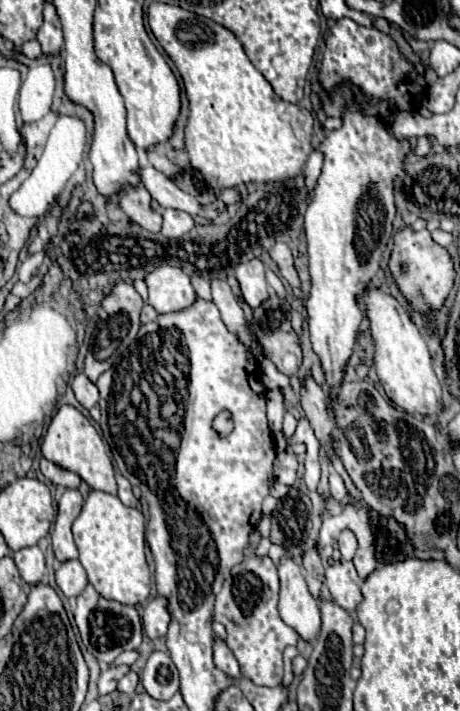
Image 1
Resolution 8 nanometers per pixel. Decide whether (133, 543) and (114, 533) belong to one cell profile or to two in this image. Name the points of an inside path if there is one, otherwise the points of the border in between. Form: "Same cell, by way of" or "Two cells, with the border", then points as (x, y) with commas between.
Same cell, by way of (124, 539)

